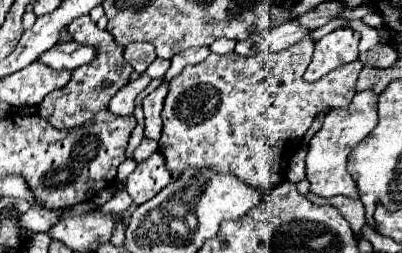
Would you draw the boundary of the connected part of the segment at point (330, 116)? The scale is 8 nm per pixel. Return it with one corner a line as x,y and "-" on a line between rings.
360,91
354,95
352,103
346,109
330,109
324,115
320,131
310,139
308,143
308,155
306,155
306,177
310,181
310,191
320,197
334,197
334,195
346,195
346,197
358,197
356,183
346,171
346,157
348,153
376,127
378,115
376,115
378,95
372,91

